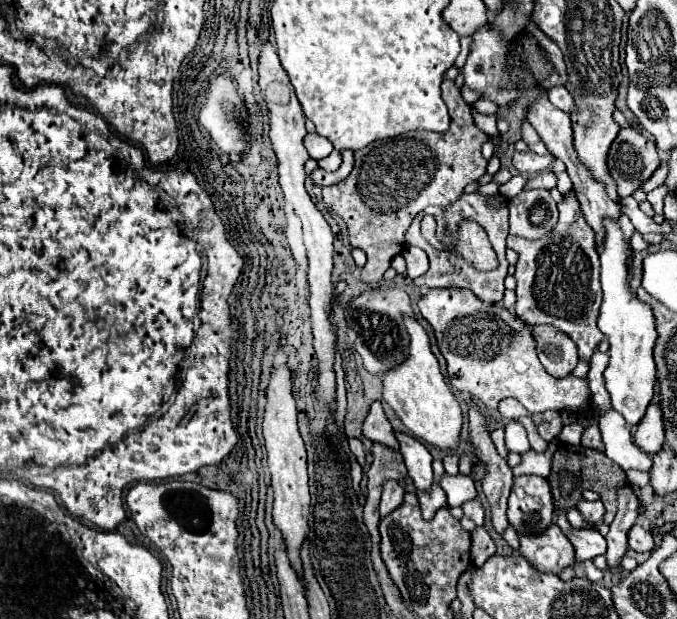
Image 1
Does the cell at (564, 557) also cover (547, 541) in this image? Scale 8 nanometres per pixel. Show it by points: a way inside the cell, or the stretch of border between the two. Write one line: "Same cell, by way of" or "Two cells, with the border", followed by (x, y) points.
Same cell, by way of (560, 547)

